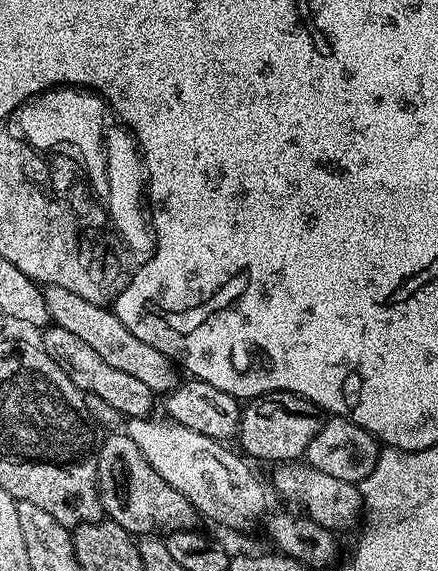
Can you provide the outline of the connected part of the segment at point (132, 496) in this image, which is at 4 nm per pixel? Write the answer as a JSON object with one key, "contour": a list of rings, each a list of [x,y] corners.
{"contour":[[[125,433],[110,435],[101,440],[96,451],[98,457],[98,499],[102,503],[103,512],[114,522],[119,523],[124,530],[135,537],[156,535],[165,537],[173,531],[189,531],[199,522],[200,516],[194,506],[136,449],[136,441]]]}

